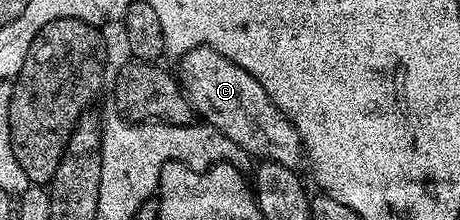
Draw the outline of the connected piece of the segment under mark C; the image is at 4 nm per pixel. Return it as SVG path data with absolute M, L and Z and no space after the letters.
M202 47L190 50L182 57L179 64L178 79L184 94L188 98L188 103L192 105L195 115L203 123L212 124L218 130L222 130L222 134L226 134L226 138L230 138L230 142L238 142L238 146L242 146L242 150L246 150L249 157L255 158L257 161L273 160L295 170L301 167L299 164L302 164L304 144L300 141L298 130L289 122L286 114L282 114L282 110L278 110L278 106L274 106L270 94L266 94L266 90L262 90L258 78L254 78L246 70L242 70L240 64L230 62L222 54L218 54L214 48Z

